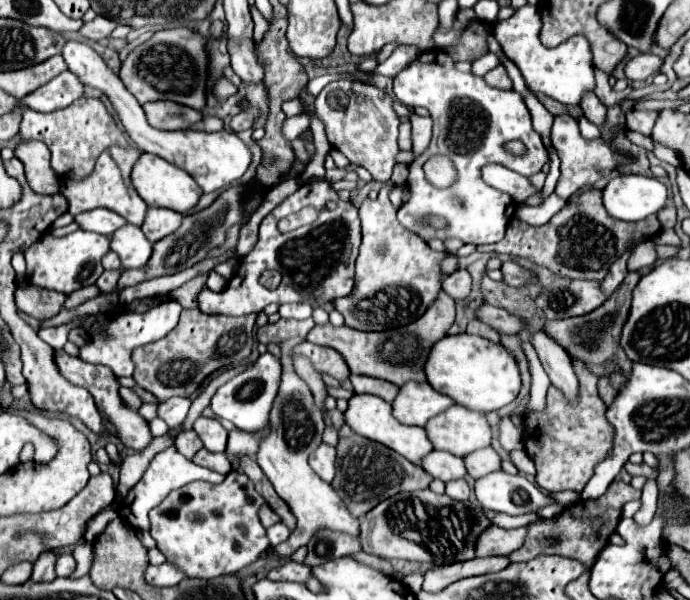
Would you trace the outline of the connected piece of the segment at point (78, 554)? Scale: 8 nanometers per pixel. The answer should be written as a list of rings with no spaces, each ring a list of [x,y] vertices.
[[[80,542],[80,544],[74,548],[72,556],[74,556],[74,560],[80,560],[80,564],[78,564],[76,572],[72,574],[72,578],[82,578],[84,574],[90,572],[92,554],[94,554],[94,544],[92,544],[92,542]]]

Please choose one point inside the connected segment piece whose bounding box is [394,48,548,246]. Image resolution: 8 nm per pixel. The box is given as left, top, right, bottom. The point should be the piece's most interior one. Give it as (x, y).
(472, 122)

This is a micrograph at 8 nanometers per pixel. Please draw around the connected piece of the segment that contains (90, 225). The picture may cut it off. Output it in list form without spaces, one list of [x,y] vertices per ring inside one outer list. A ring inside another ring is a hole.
[[[96,208],[96,210],[88,210],[82,212],[74,218],[74,222],[78,222],[78,226],[82,230],[88,232],[96,232],[96,234],[104,234],[104,236],[112,236],[120,226],[124,226],[124,218],[120,218],[116,212],[112,210],[104,210],[104,208]]]

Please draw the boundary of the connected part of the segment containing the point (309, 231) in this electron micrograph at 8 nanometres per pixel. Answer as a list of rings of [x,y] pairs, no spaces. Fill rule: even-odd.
[[[316,180],[304,182],[294,194],[290,194],[280,206],[276,206],[262,222],[260,236],[252,250],[252,254],[242,256],[238,262],[238,270],[222,292],[202,290],[200,292],[200,310],[206,314],[228,314],[242,316],[250,312],[262,312],[266,304],[286,304],[286,302],[308,302],[312,306],[334,302],[340,296],[346,296],[354,288],[354,262],[360,248],[360,218],[358,210],[350,202],[340,202],[336,192],[330,188],[330,182]],[[328,200],[336,202],[336,210],[326,210],[324,204]],[[304,206],[316,206],[320,216],[314,224],[296,228],[292,232],[282,234],[278,230],[278,222],[298,212]],[[264,270],[282,272],[282,282],[276,290],[264,288],[258,278]]]

